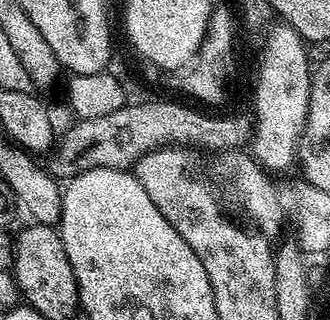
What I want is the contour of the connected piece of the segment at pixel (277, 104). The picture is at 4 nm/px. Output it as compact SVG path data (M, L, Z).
M280 21L267 35L264 52L260 55L260 68L256 71L256 111L250 154L265 171L280 173L276 171L288 171L291 167L293 170L296 163L296 147L300 144L300 134L310 109L312 71L310 63L308 67L306 40L296 30Z

